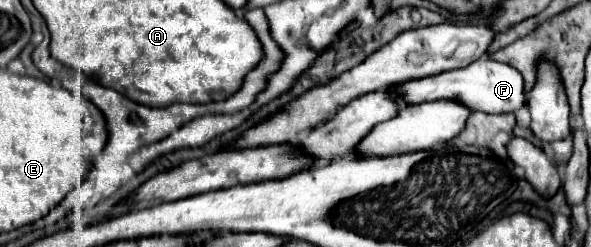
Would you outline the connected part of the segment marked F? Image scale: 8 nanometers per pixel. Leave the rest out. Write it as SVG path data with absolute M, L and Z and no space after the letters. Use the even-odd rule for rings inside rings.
M476 59L476 63L470 63L468 67L460 67L460 69L444 71L438 75L430 75L426 79L394 85L394 89L402 95L406 105L448 99L448 101L462 103L470 111L482 111L490 115L516 113L528 105L528 93L524 91L524 79L520 71L514 69L512 65L498 63L492 59Z

